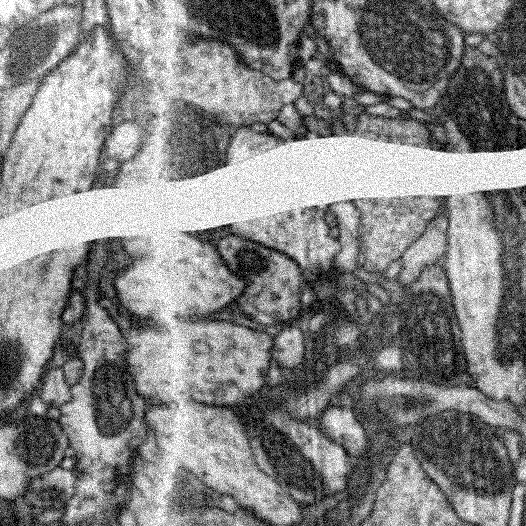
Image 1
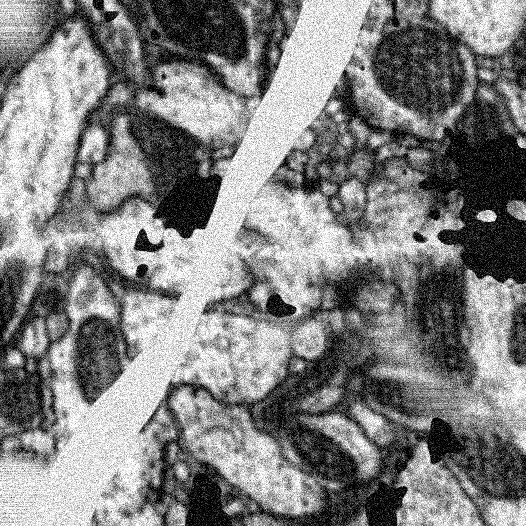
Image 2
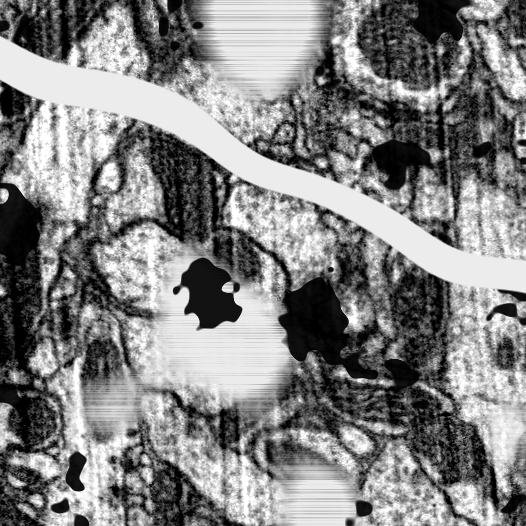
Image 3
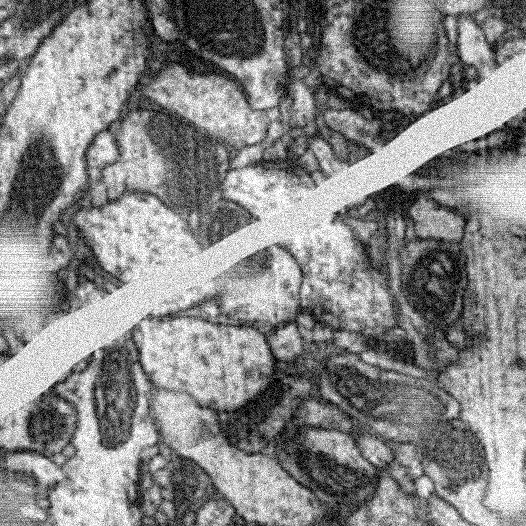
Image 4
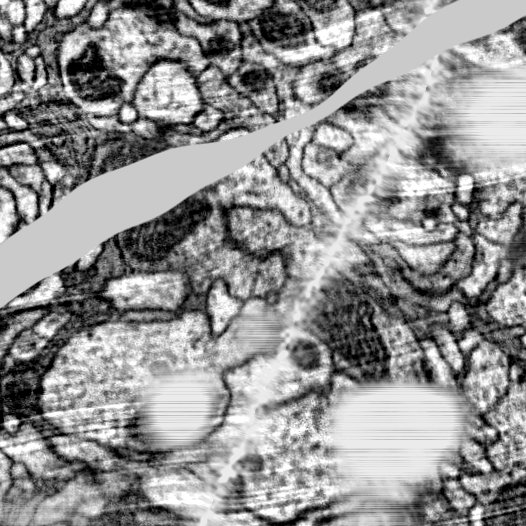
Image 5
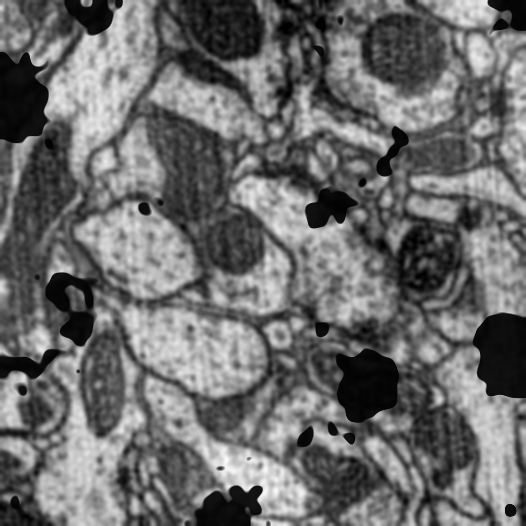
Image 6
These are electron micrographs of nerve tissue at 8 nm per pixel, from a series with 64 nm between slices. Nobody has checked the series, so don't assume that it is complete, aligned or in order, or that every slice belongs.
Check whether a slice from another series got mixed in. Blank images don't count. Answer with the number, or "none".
5

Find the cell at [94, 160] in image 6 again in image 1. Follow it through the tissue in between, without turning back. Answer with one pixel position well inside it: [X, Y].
[122, 146]

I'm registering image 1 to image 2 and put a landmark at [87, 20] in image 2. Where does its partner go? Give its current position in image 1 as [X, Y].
[115, 19]

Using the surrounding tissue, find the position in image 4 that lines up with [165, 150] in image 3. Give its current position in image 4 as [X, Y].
[168, 128]

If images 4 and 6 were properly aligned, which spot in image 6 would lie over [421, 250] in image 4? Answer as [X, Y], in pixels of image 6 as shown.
[412, 237]

